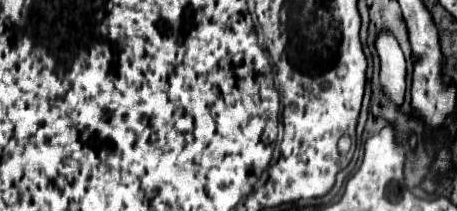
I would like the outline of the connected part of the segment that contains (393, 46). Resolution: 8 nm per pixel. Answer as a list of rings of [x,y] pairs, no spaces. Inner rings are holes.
[[[379,30],[375,38],[379,56],[379,90],[395,106],[403,104],[405,96],[405,56],[389,30]]]

